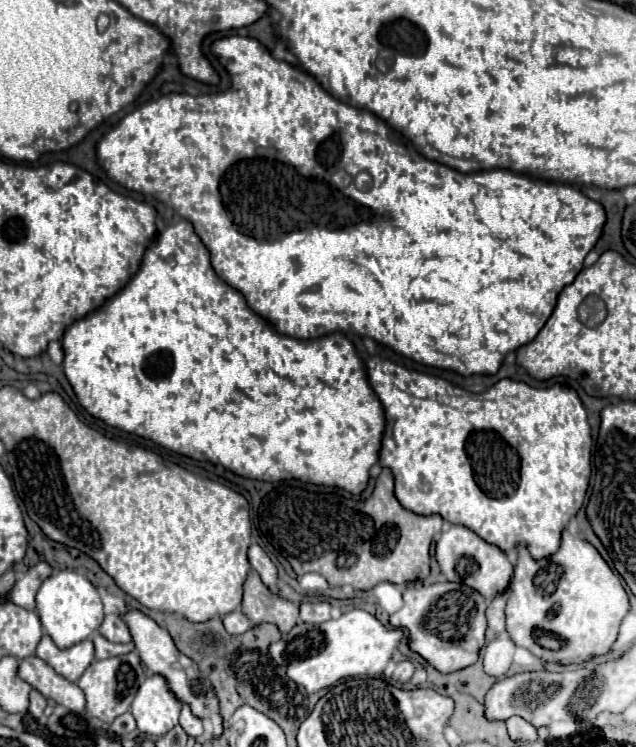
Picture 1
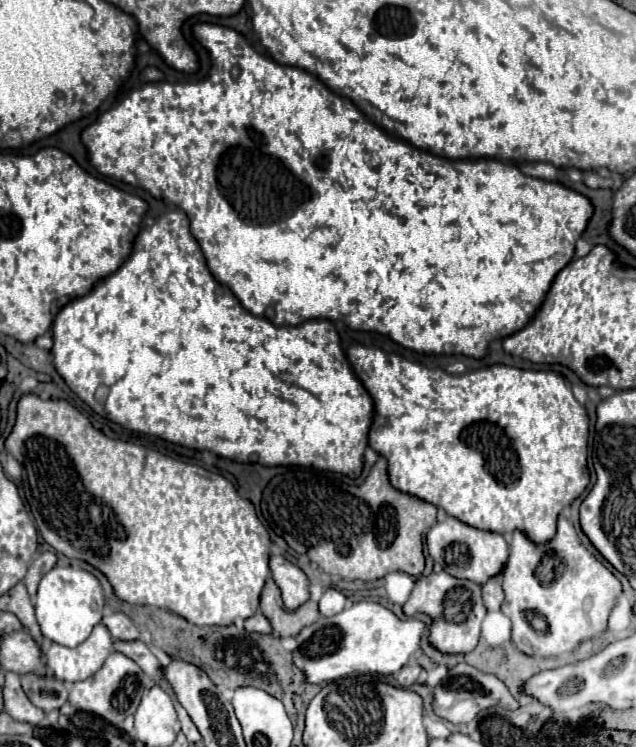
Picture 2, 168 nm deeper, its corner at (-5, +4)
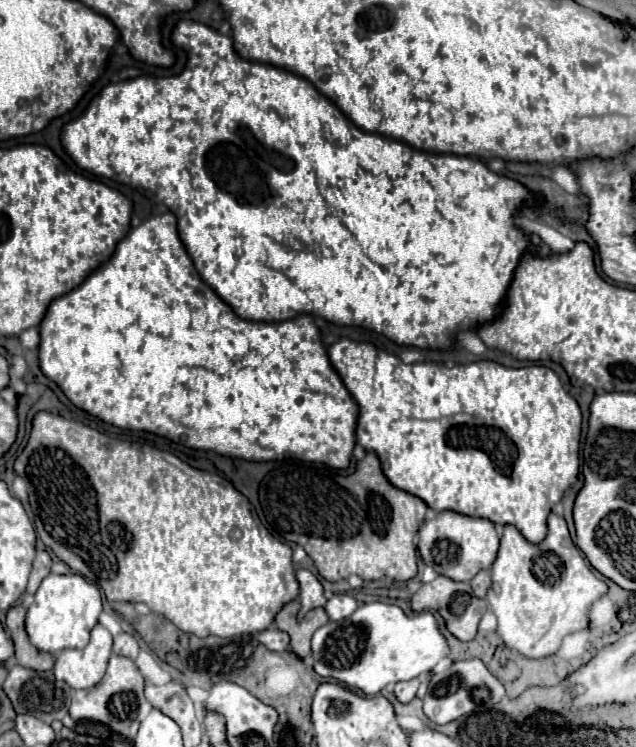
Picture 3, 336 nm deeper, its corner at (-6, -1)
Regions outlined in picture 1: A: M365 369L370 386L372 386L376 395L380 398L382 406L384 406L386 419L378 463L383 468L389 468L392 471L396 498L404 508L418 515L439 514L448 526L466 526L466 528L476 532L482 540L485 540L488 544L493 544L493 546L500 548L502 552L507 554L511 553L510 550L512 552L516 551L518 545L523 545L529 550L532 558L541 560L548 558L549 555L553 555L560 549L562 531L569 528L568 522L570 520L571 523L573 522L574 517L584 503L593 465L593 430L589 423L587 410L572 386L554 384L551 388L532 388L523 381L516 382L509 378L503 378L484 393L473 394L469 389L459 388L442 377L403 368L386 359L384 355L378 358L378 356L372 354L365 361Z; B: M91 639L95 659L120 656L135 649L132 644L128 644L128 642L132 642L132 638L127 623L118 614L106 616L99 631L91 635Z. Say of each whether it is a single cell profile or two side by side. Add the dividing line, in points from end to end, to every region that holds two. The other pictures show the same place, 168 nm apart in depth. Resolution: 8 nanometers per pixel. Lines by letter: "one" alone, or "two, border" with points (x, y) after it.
A: one
B: two, border (97, 632), (109, 641), (127, 644)

